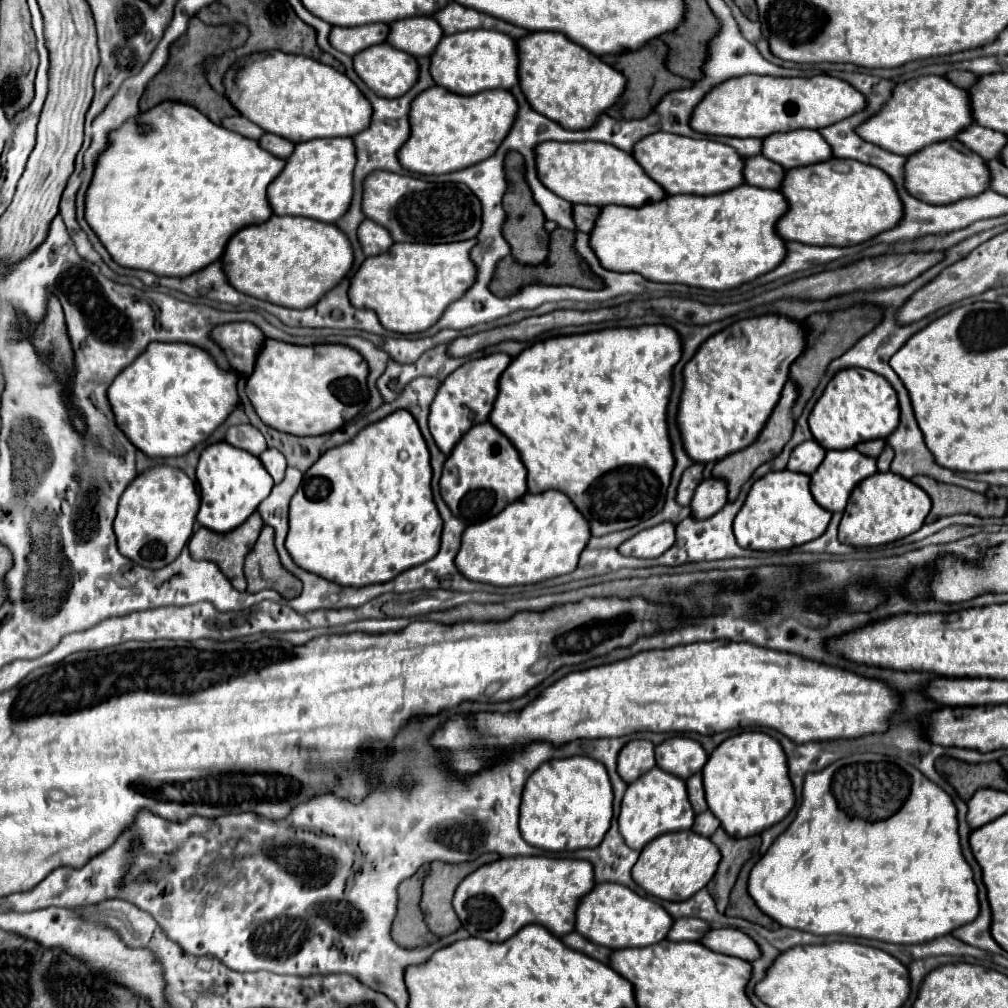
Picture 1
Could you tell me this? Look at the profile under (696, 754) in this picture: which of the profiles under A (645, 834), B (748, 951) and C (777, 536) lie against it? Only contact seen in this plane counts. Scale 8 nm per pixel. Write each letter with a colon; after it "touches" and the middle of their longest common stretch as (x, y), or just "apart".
A: touches (670, 773)
B: apart
C: apart

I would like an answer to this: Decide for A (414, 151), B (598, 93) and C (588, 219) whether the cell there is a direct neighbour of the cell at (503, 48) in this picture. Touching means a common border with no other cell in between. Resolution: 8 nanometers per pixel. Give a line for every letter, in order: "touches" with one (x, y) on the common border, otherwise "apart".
A: touches (469, 94)
B: touches (518, 63)
C: apart

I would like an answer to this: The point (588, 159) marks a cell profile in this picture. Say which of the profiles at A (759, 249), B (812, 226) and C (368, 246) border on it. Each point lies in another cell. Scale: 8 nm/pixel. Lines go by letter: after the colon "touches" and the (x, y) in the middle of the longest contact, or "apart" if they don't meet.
A: touches (633, 206)
B: apart
C: apart

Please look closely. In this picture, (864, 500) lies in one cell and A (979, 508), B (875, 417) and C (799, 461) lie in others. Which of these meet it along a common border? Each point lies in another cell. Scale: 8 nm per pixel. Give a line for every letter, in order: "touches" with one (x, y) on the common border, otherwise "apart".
A: touches (926, 494)
B: apart
C: apart

